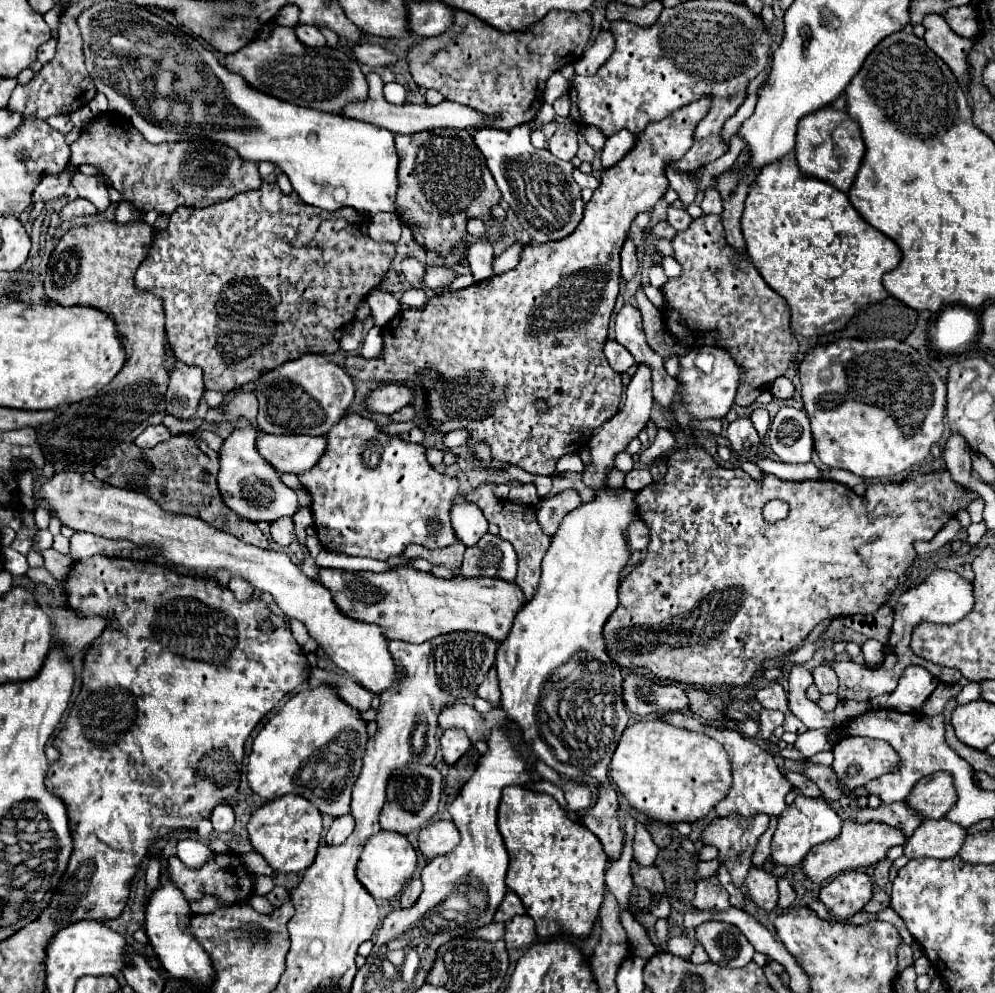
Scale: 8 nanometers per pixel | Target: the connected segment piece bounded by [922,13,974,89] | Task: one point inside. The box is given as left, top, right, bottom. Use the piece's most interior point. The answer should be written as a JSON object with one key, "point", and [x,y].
{"point":[954,50]}

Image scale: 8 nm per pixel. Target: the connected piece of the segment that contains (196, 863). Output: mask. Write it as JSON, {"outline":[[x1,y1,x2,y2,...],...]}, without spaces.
{"outline":[[184,839,178,843,178,857,184,861,184,865,188,865,190,869,198,869,200,865,208,863,212,857,216,857,218,853,212,851,206,843,196,841,196,839]]}

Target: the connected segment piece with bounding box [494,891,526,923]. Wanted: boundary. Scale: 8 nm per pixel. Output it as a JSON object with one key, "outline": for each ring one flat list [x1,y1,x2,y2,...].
{"outline":[[508,891,506,897,504,897,504,901,502,901,502,905,500,905,500,909,498,909,496,915,494,915,494,921,506,923,506,921,512,919,514,915,524,915,524,913,526,913,526,909,524,909,520,897,518,897,514,891]]}

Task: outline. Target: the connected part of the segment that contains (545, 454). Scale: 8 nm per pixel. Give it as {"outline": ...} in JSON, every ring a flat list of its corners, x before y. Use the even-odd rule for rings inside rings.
{"outline":[[702,97,698,101,688,103,686,107,676,109,674,113,670,113,666,119,658,121,658,123,650,123,638,137,634,147,626,153,624,159,620,159,616,165,608,167,602,175,600,187,594,191,592,199,586,203,584,209,584,219,580,221,580,225,576,227,576,231,560,241,548,241,548,243,528,243,520,255,520,263,516,269,496,275,492,279,486,279,482,283,474,283,468,289,460,289,460,291,452,291,452,293,442,293,442,295,434,295,428,305,424,309,406,309,400,313,398,317,398,325,396,325,396,317,388,323,386,333,390,339,384,339,384,351,380,357,376,359,364,359,360,355,348,357,344,363,344,369,350,377,360,379,360,381,416,381,416,371,420,369,436,369,438,373,442,373,442,381,438,383,424,383,428,389,428,417,432,419,432,425,442,431,454,431,454,429,468,429,470,431,470,439,468,439,468,449,472,451,474,441,486,441,492,447,492,455,494,455,494,467,500,469,502,463,514,463,520,465,524,471,528,473,538,473,538,475,552,475,556,471,556,463,562,455,566,453,578,453,582,447,588,447,588,437,592,437,594,429,600,427,604,421,608,421,612,415,618,413,620,407,620,399,624,393,624,385,622,379,616,371,610,369,606,357,604,357,604,343,606,343,606,335,608,335,608,323,610,323,610,313,614,309,616,297,618,297,618,283,620,283,620,249,628,237,628,229,634,221,634,217,642,211,650,211,666,193,668,189,668,177,666,177,666,167,672,161,678,161,680,157,684,157,684,153,692,147,694,143,694,129,696,125,706,117,706,113,710,111,712,105,712,97],[536,399,546,399,550,409,548,413,540,415,534,409,534,401]]}

